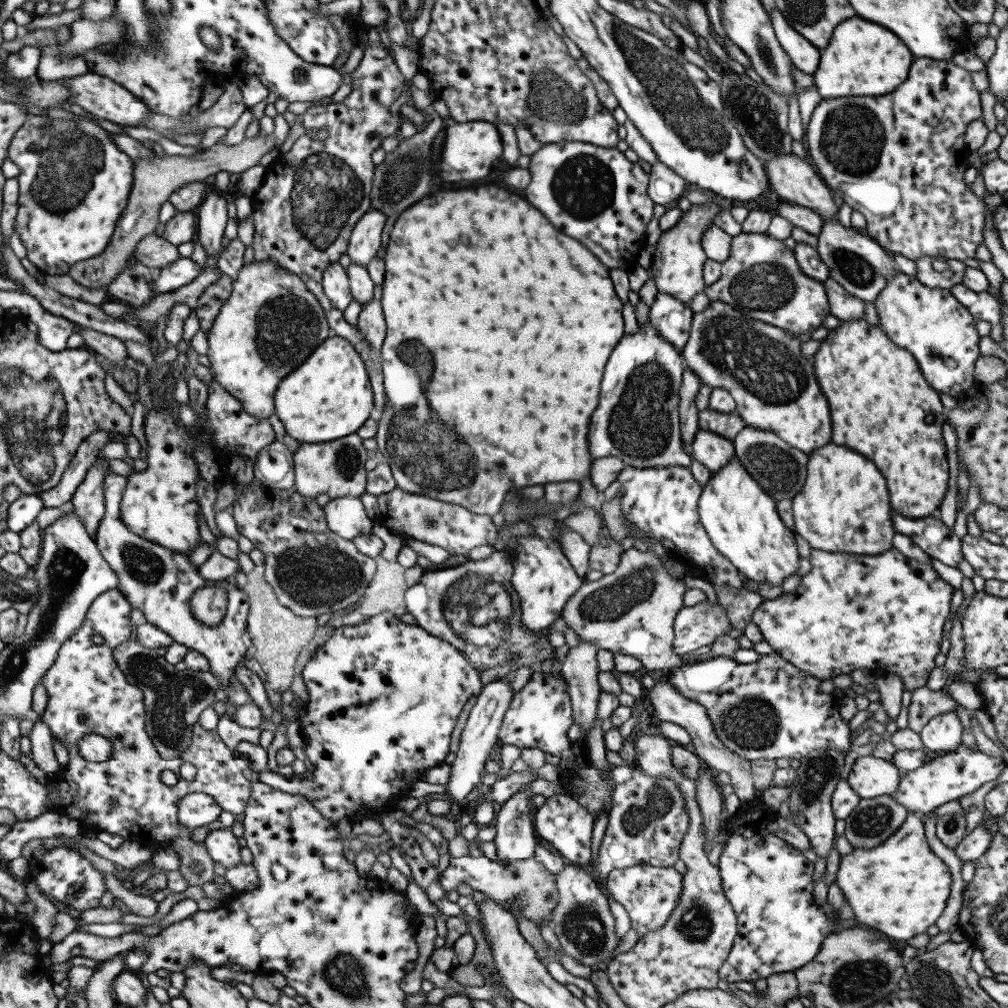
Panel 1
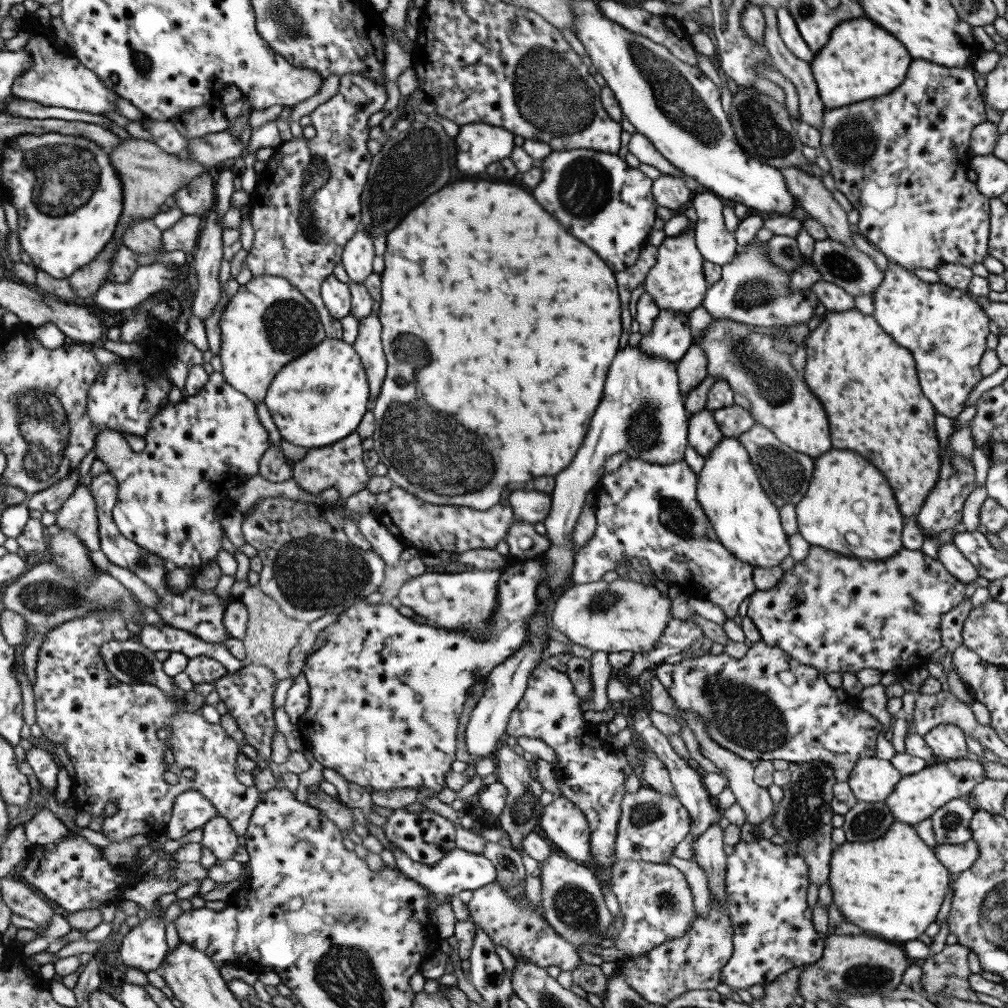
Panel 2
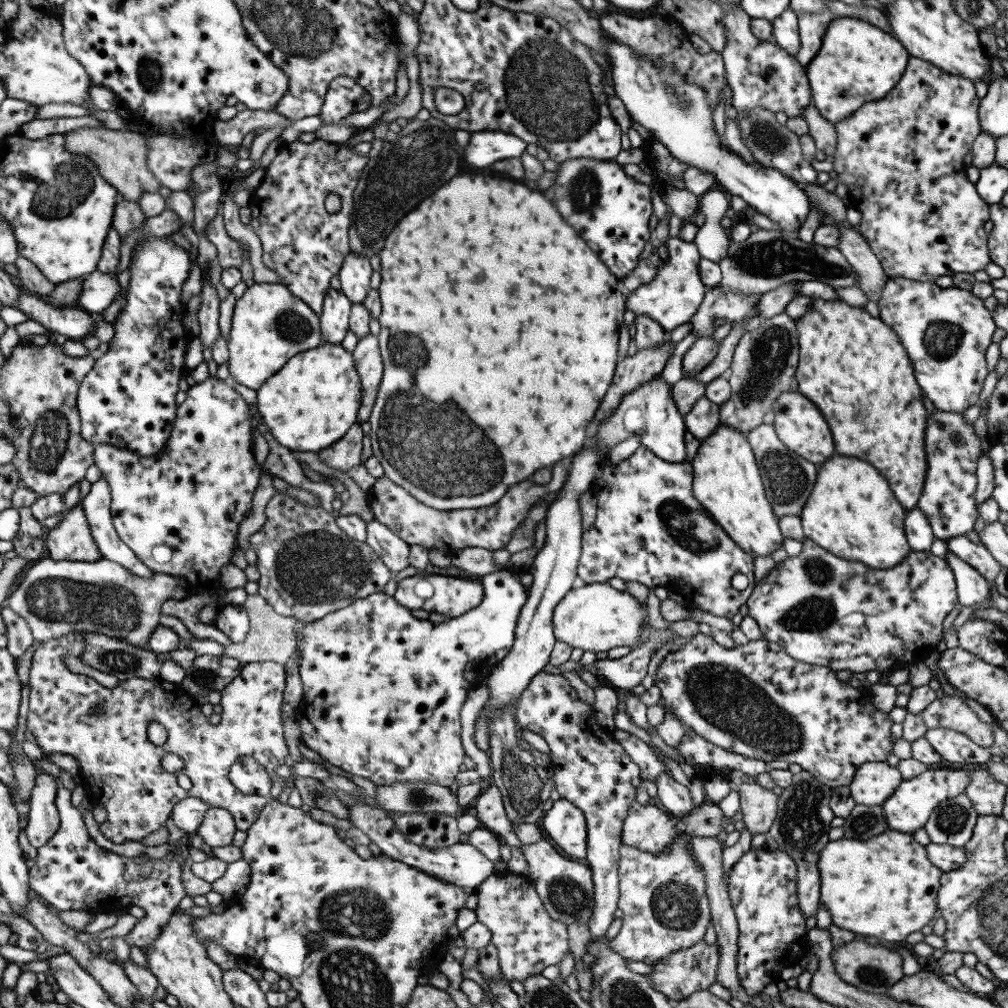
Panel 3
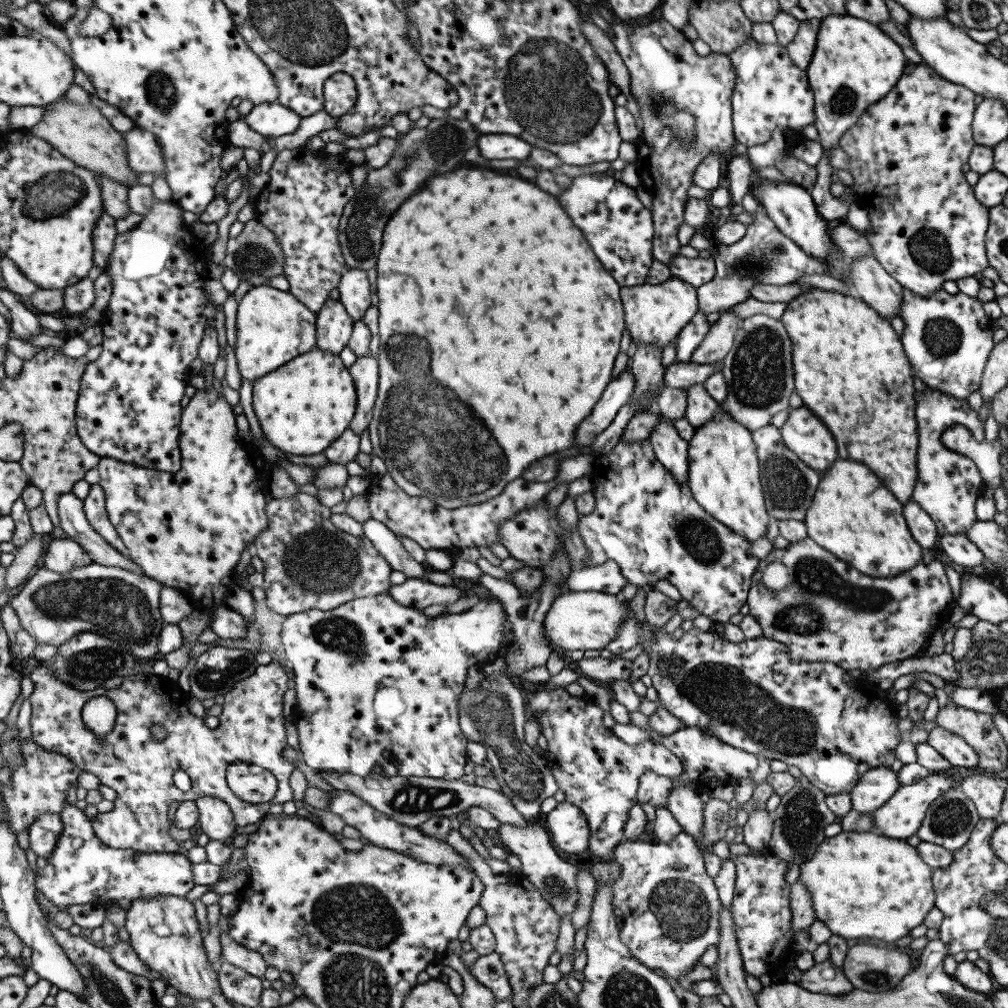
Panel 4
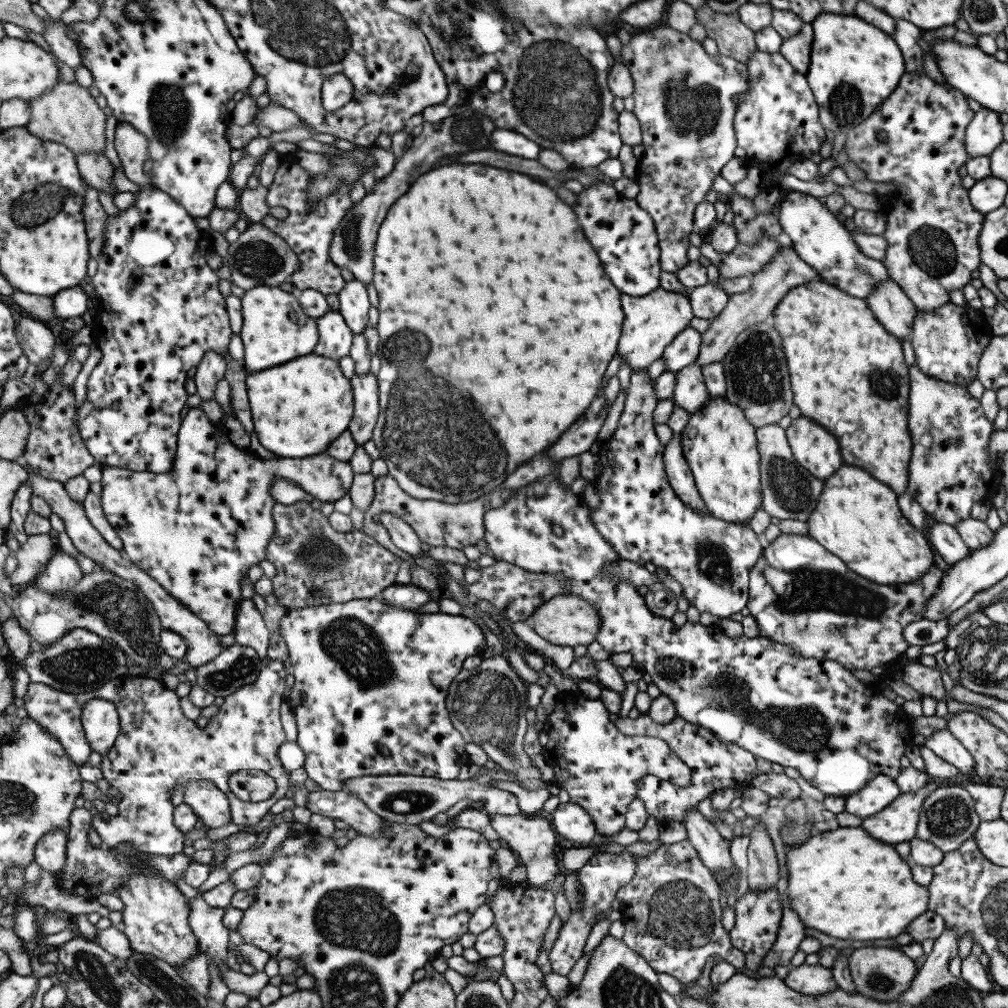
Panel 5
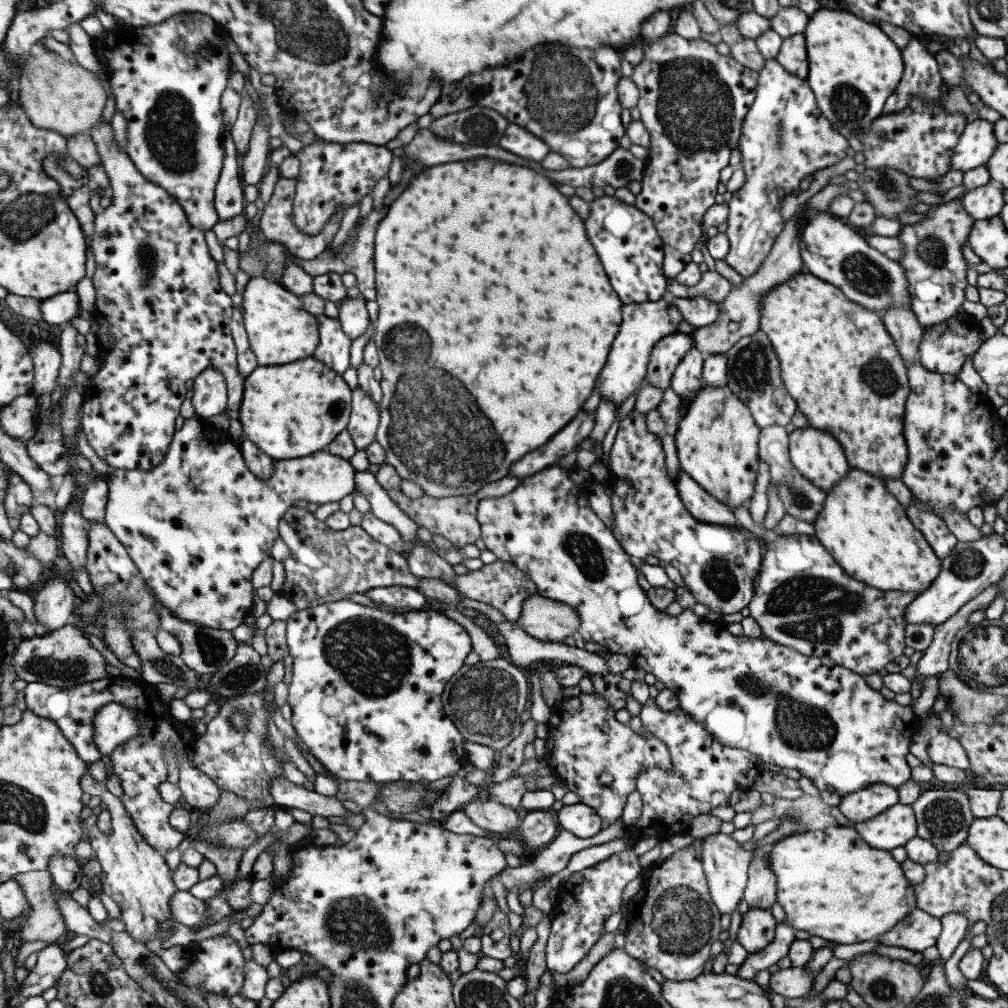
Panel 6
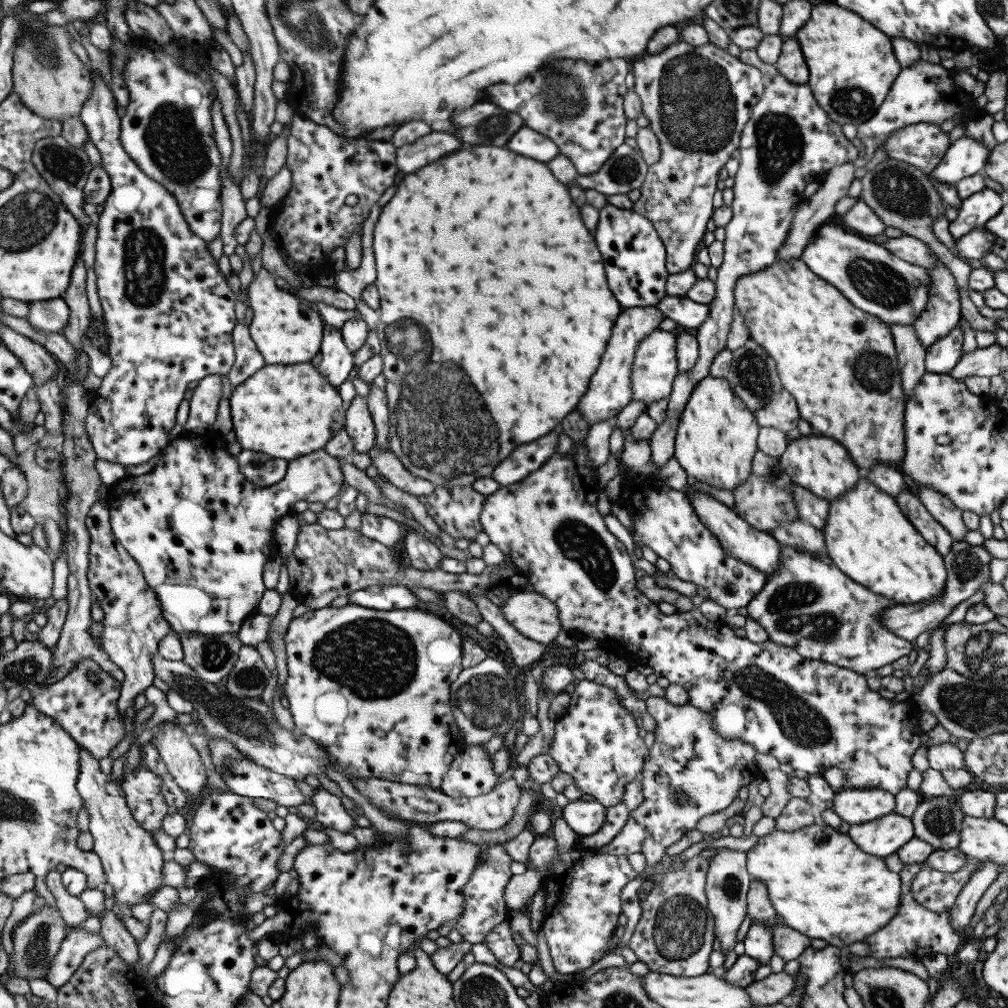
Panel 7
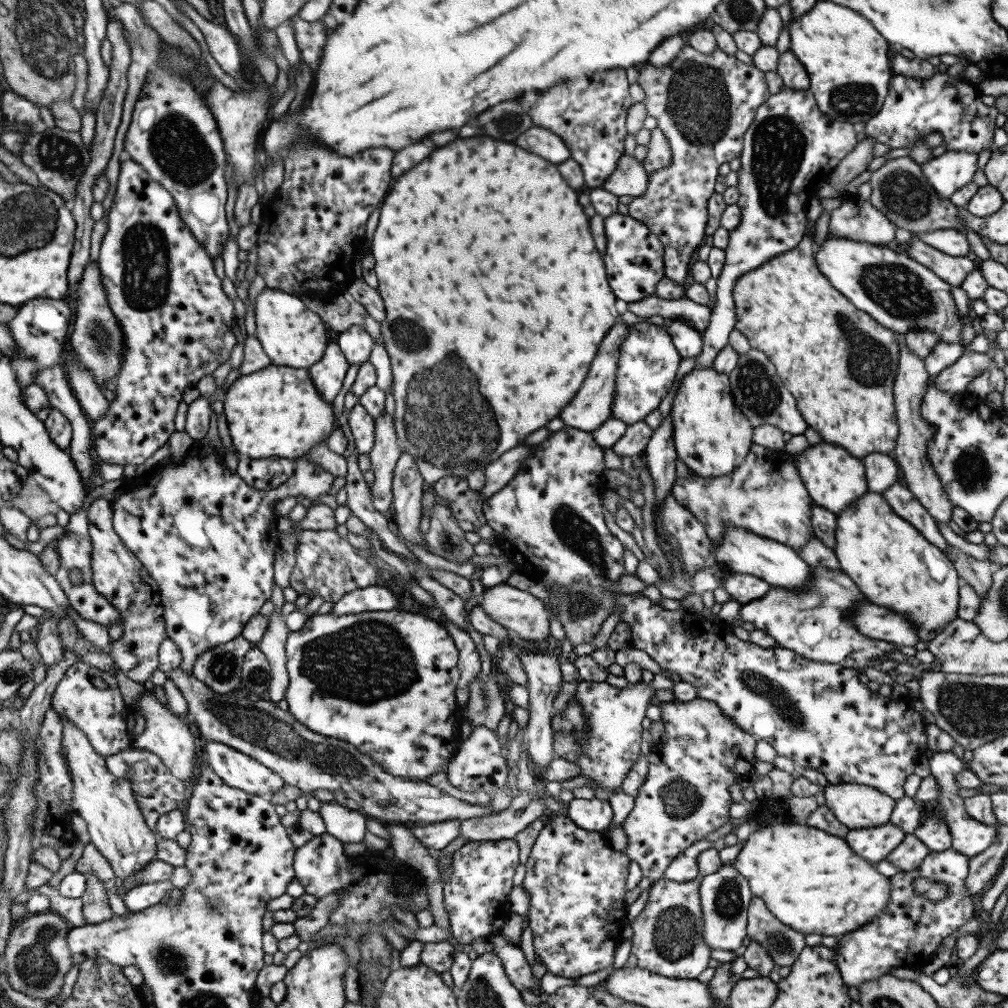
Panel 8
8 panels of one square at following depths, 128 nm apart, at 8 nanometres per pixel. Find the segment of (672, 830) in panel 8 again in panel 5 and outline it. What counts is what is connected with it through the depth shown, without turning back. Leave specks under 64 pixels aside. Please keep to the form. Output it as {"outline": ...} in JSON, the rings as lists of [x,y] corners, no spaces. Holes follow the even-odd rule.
{"outline":[[[646,713],[640,714],[636,720],[619,717],[614,725],[624,735],[641,734],[648,737],[658,737],[668,744],[668,747],[684,761],[691,770],[691,783],[681,787],[670,781],[662,780],[654,775],[641,778],[637,786],[637,797],[643,801],[645,810],[650,817],[658,821],[658,828],[664,828],[672,822],[684,822],[688,810],[697,808],[699,802],[720,790],[744,790],[751,786],[751,780],[758,775],[756,770],[756,756],[728,742],[720,742],[716,735],[702,726],[692,725],[685,719],[676,716],[668,725],[658,724]]]}

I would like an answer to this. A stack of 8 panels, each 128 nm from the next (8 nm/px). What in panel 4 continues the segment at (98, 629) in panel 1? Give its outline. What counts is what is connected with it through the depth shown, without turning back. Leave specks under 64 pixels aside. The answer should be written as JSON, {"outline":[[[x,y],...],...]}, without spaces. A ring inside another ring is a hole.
{"outline":[[[37,660],[38,664],[32,670],[31,679],[34,692],[30,696],[32,703],[32,741],[42,747],[44,751],[54,752],[70,759],[77,767],[95,774],[99,781],[112,788],[117,796],[114,809],[106,814],[99,814],[92,820],[95,835],[110,848],[132,849],[141,853],[178,853],[183,851],[180,843],[170,838],[169,828],[172,824],[168,820],[168,810],[172,802],[194,801],[201,796],[213,796],[227,802],[233,815],[234,824],[238,829],[250,829],[263,820],[272,805],[283,805],[288,800],[294,800],[292,788],[288,779],[295,766],[284,756],[287,746],[285,717],[283,716],[283,696],[290,688],[291,681],[286,675],[286,664],[271,661],[266,665],[258,665],[250,678],[236,684],[231,692],[226,693],[223,704],[223,715],[219,718],[218,727],[210,729],[204,718],[198,718],[190,713],[188,703],[189,692],[184,692],[177,683],[166,676],[158,676],[151,671],[136,672],[128,675],[126,681],[118,688],[106,692],[118,711],[116,724],[106,738],[98,738],[92,730],[84,726],[81,713],[86,702],[104,691],[76,690],[70,684],[62,684],[56,680],[52,672]],[[150,726],[162,726],[166,729],[164,741],[154,741],[150,736]],[[247,762],[267,768],[277,778],[277,794],[267,803],[251,804],[238,798],[228,786],[226,780],[227,768],[234,763]],[[177,770],[184,770],[191,780],[191,789],[181,791],[174,785],[172,776]]]}

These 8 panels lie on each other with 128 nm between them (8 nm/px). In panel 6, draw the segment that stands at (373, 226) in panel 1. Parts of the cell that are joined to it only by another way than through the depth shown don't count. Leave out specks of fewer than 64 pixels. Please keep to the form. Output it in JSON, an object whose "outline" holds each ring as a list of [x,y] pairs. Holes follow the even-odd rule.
{"outline":[[[350,297],[339,307],[342,331],[352,341],[365,334],[368,328],[370,320],[366,303],[364,297]]]}

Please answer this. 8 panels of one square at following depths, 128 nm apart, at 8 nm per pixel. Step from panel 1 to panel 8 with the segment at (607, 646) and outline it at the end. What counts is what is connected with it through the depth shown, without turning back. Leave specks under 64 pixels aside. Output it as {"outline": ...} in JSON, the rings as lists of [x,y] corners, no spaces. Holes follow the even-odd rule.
{"outline":[[[506,582],[493,587],[485,587],[483,594],[484,601],[478,605],[494,622],[505,626],[515,638],[531,641],[541,641],[548,638],[551,612],[542,600],[537,599],[528,591],[512,587]]]}

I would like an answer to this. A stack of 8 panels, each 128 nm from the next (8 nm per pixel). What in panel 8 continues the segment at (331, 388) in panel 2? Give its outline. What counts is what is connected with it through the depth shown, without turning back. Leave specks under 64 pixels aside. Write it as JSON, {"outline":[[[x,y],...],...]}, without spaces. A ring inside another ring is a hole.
{"outline":[[[271,364],[238,377],[222,402],[233,448],[241,457],[304,457],[336,428],[333,402],[325,401],[316,390],[308,369]]]}

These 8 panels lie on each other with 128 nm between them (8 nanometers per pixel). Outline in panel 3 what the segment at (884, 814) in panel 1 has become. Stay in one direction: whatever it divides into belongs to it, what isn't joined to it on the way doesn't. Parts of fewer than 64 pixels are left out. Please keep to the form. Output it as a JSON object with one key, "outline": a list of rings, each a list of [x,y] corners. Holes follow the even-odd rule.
{"outline":[[[856,805],[842,826],[845,837],[866,840],[882,834],[889,829],[881,806]]]}

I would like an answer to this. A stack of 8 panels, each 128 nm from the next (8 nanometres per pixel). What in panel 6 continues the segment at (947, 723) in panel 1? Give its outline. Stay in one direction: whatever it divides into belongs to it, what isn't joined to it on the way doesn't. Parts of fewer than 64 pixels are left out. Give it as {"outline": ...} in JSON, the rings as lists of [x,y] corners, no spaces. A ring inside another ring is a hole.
{"outline":[[[934,732],[928,742],[928,756],[933,763],[970,771],[970,761],[961,743],[956,738],[950,738],[946,733]]]}

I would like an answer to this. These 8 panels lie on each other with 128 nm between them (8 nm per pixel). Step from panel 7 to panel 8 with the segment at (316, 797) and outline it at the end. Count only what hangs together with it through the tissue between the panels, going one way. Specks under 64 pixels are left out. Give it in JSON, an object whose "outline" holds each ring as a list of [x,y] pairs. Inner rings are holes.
{"outline":[[[322,801],[320,817],[327,833],[341,840],[342,844],[364,842],[367,817],[360,811],[350,810],[334,801]]]}

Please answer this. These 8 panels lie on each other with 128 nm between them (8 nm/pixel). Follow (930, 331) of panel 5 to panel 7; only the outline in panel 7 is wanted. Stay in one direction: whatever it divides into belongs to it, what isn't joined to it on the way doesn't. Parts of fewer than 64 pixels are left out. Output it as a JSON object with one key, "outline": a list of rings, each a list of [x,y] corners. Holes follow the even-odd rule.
{"outline":[[[954,326],[954,330],[936,340],[925,350],[925,369],[928,373],[950,374],[951,370],[960,362],[964,334],[960,326]]]}

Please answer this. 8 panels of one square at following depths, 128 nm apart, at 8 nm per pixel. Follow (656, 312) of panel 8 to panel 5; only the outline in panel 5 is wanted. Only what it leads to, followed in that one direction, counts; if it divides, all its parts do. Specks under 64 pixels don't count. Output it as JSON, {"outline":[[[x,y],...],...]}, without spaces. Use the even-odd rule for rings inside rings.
{"outline":[[[708,281],[705,285],[689,290],[690,304],[696,318],[712,320],[727,304],[729,299],[720,283]]]}

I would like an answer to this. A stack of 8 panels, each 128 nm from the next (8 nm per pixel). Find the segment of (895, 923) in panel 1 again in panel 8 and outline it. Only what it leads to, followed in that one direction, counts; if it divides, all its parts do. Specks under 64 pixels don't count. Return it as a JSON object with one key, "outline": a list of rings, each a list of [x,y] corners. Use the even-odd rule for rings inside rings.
{"outline":[[[781,823],[754,830],[733,865],[748,879],[752,894],[759,896],[780,922],[805,935],[840,937],[858,930],[879,918],[891,897],[890,877],[880,874],[876,866],[865,858],[856,856],[850,845],[839,835],[828,834],[807,824]]]}

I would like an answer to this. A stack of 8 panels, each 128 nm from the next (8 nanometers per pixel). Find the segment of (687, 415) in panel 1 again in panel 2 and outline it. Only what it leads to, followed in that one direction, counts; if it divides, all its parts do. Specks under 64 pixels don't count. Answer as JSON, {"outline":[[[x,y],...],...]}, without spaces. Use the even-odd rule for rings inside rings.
{"outline":[[[693,344],[676,363],[679,389],[684,400],[688,393],[692,392],[707,377],[708,361],[705,352],[699,346]]]}

